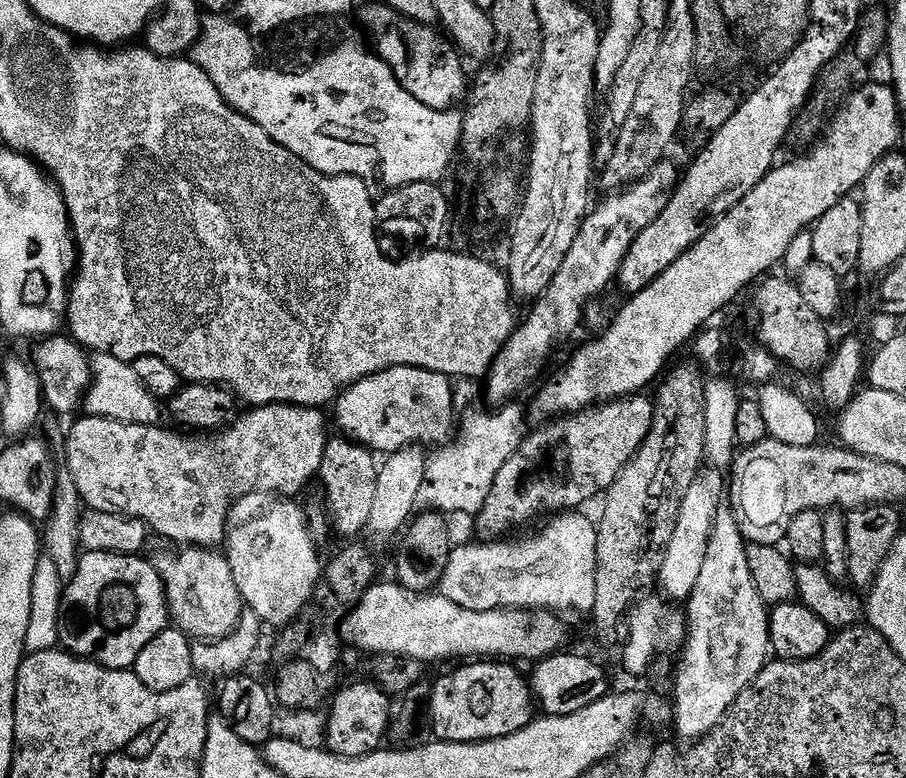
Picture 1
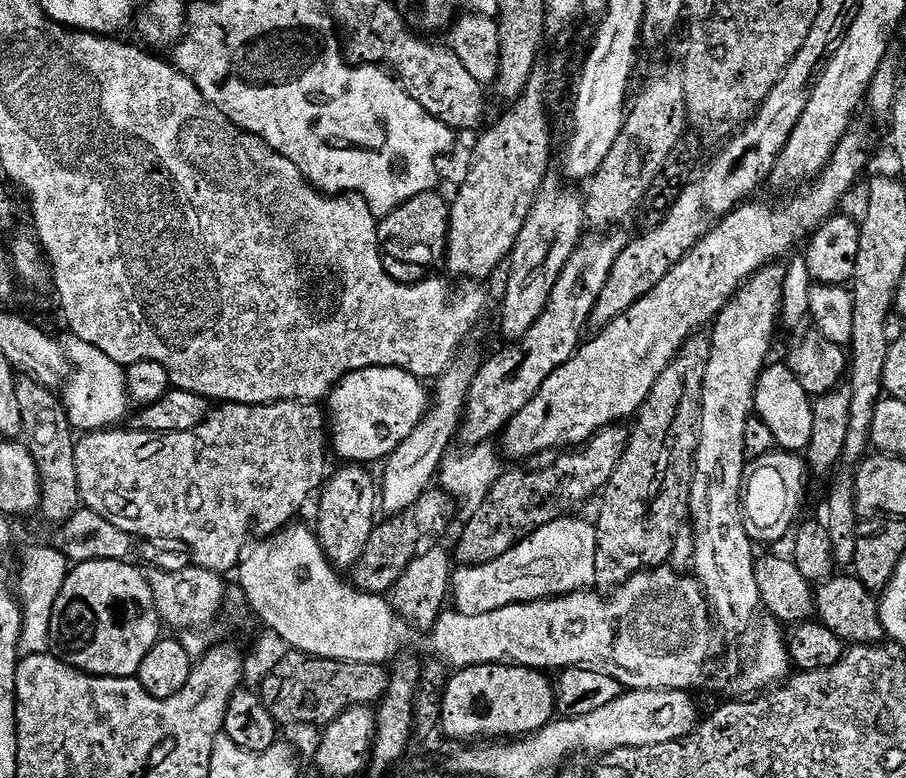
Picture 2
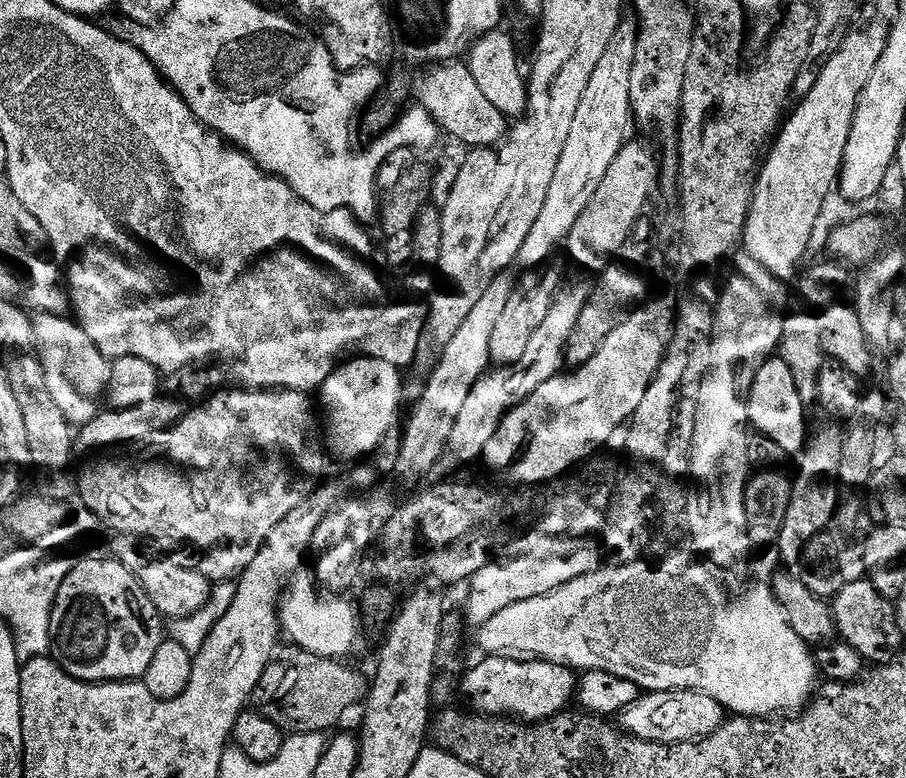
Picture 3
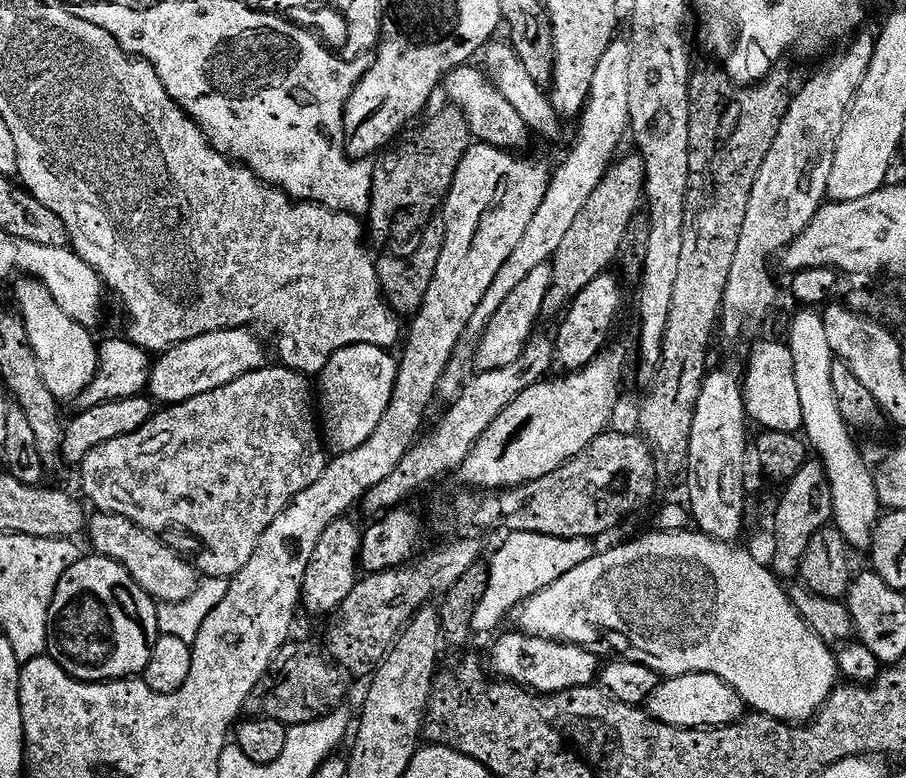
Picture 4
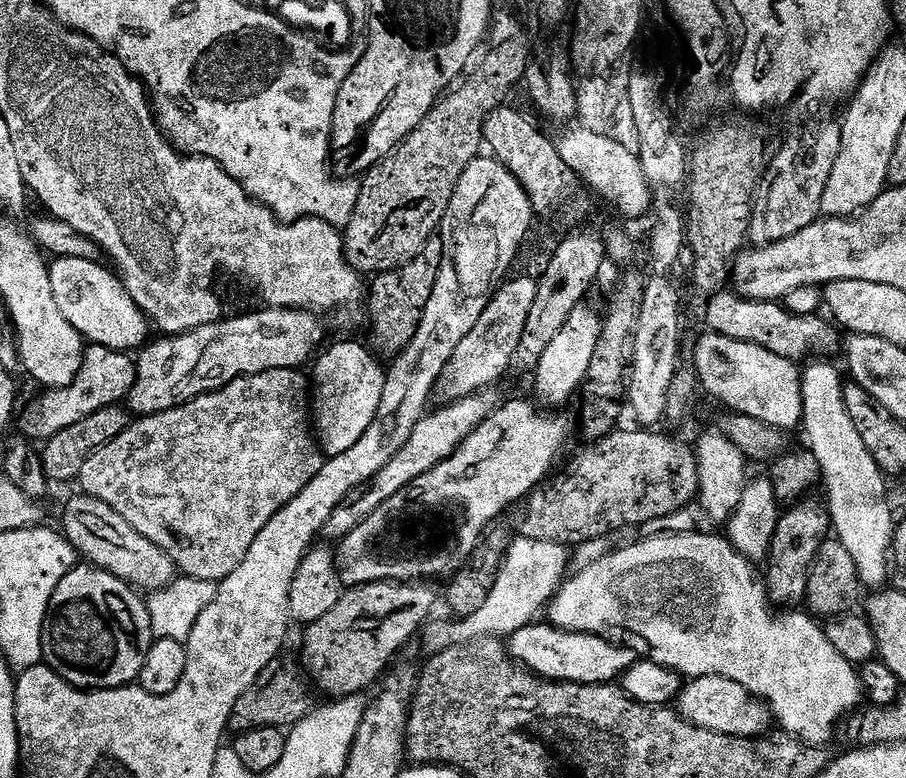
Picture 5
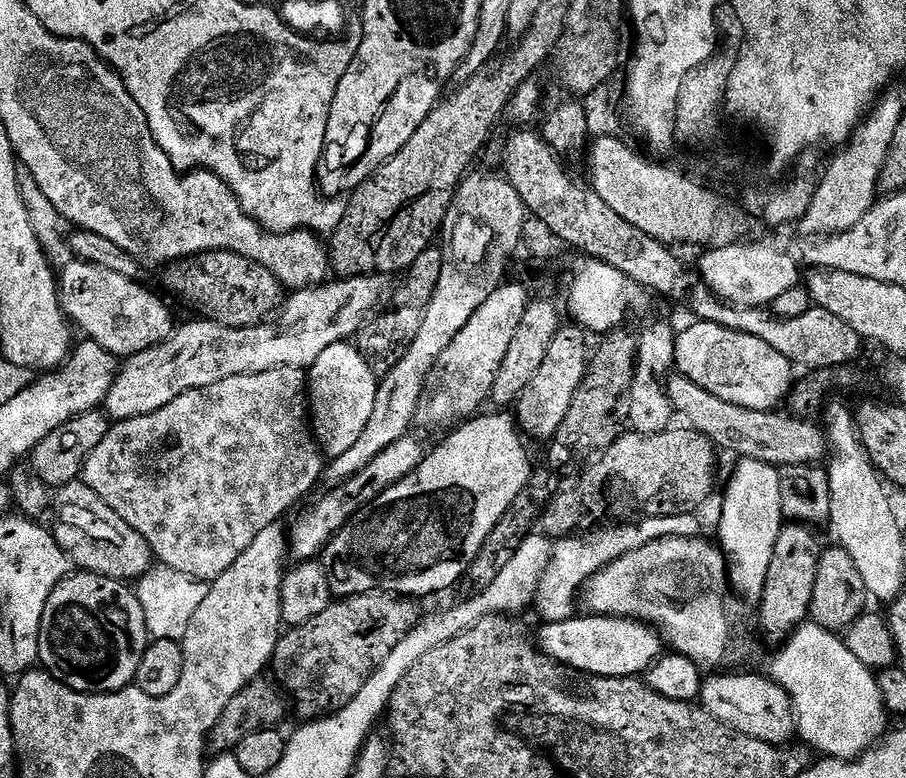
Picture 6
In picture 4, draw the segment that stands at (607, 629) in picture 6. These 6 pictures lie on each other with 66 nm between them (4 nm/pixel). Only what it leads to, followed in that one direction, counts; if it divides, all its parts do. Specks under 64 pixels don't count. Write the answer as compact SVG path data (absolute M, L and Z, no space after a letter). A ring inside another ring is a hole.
M519 630L511 631L498 637L492 648L491 671L496 671L495 675L501 681L519 684L537 694L551 694L568 692L572 688L584 690L591 680L597 679L596 656L587 647L547 640L545 636L528 636Z

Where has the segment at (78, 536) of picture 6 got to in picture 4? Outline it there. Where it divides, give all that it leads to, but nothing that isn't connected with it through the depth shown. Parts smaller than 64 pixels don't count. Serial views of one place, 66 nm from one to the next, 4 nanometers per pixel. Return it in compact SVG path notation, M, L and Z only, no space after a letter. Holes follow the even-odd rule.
M100 512L96 517L89 519L86 524L86 536L92 539L92 544L99 555L118 562L146 590L149 596L157 602L178 603L184 600L195 590L198 583L198 572L195 567L191 568L174 549L168 544L163 544L159 535L147 532L144 528L130 523L124 516L113 516L111 512Z

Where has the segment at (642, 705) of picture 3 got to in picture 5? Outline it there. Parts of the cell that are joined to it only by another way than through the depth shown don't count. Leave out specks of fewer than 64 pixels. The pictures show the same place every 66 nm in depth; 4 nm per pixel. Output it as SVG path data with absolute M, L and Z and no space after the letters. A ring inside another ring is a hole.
M698 676L689 679L680 689L679 703L679 715L685 720L700 728L727 736L759 737L763 733L760 731L774 720L768 705L760 697L746 690L746 686L725 676Z

